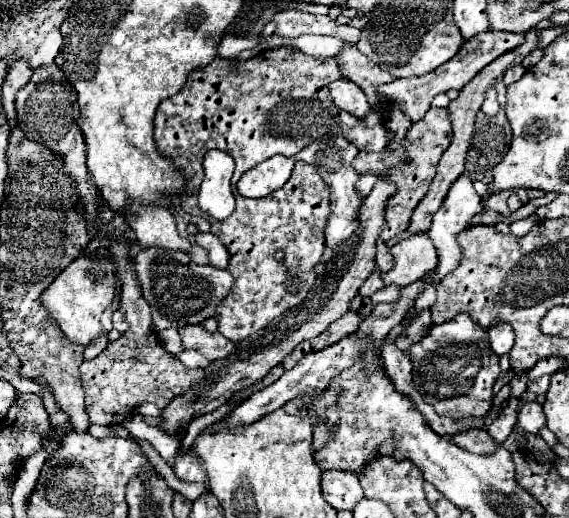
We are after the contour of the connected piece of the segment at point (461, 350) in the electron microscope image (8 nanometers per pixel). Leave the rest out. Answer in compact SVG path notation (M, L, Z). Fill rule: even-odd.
M459 313L455 319L433 325L431 331L409 349L413 363L413 383L423 399L435 407L439 415L461 419L467 415L481 417L491 409L493 383L501 373L499 355L489 351L487 331Z

